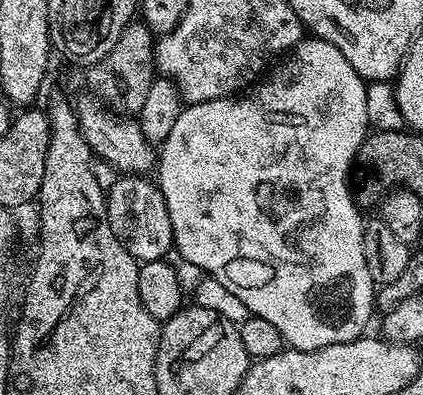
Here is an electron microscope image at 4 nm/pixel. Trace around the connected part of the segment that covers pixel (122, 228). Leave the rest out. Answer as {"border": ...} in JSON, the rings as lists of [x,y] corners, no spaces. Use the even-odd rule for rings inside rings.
{"border":[[[119,176],[115,184],[108,190],[106,210],[108,211],[108,219],[112,223],[112,231],[116,235],[116,239],[120,239],[122,246],[125,247],[139,263],[144,261],[161,261],[167,256],[166,252],[171,252],[174,244],[172,219],[168,219],[168,207],[164,203],[164,195],[158,190],[157,184],[155,184],[149,176]]]}

